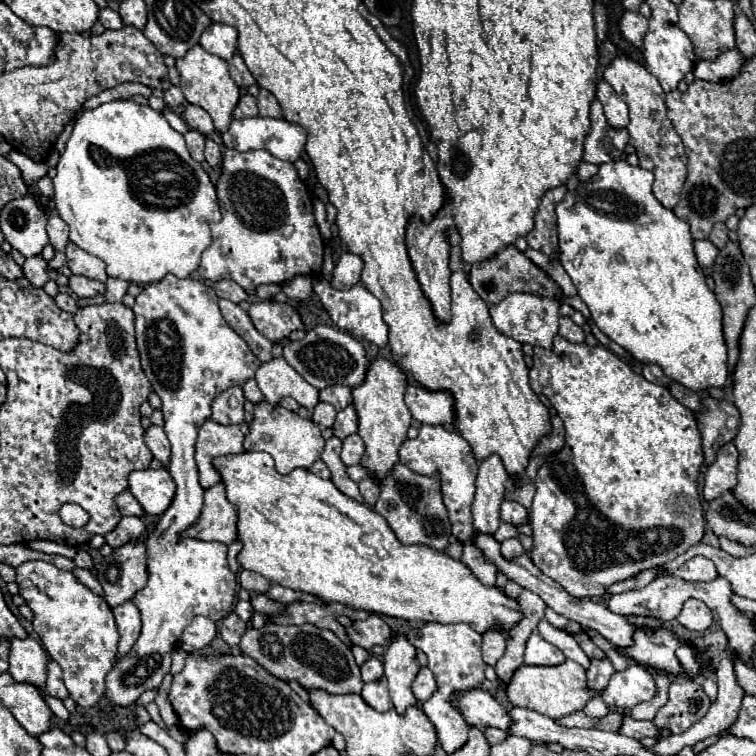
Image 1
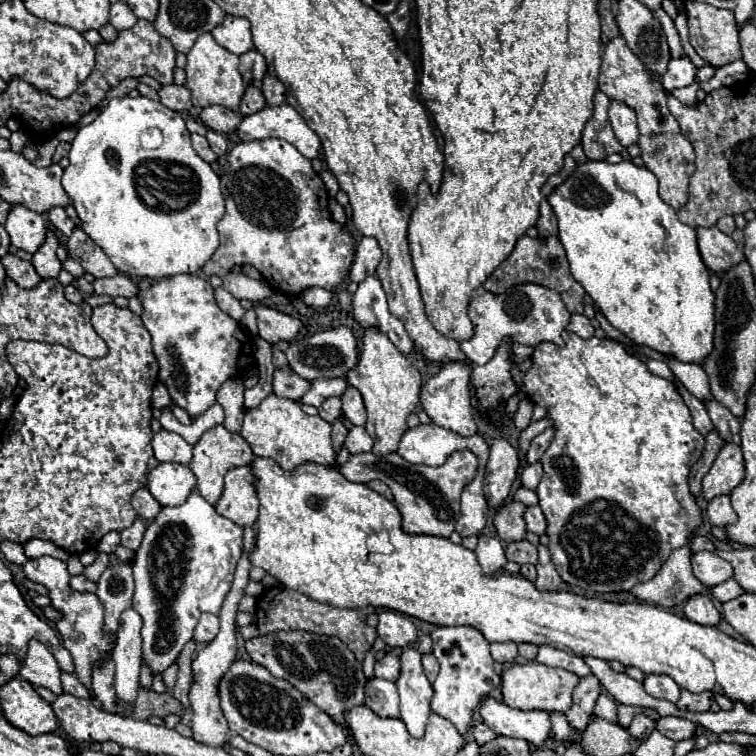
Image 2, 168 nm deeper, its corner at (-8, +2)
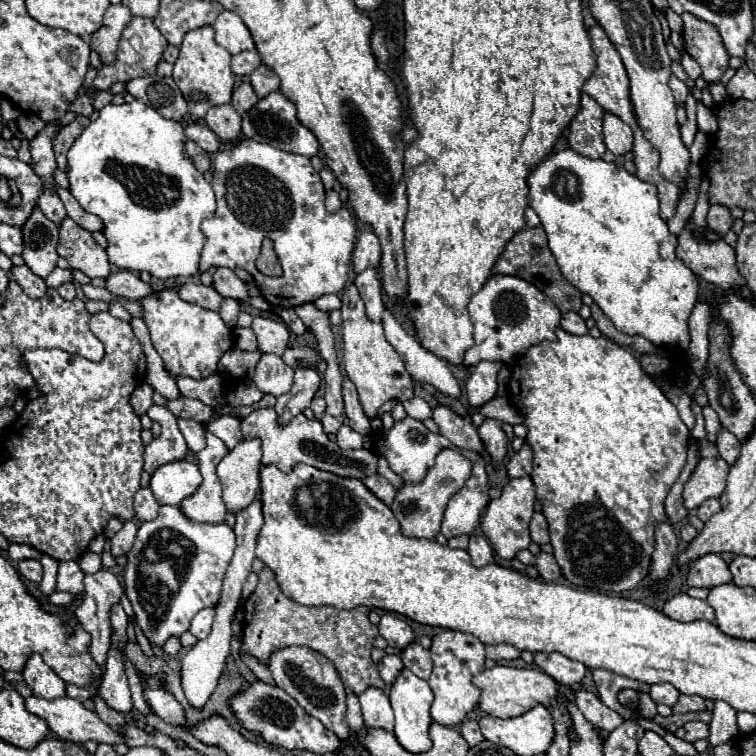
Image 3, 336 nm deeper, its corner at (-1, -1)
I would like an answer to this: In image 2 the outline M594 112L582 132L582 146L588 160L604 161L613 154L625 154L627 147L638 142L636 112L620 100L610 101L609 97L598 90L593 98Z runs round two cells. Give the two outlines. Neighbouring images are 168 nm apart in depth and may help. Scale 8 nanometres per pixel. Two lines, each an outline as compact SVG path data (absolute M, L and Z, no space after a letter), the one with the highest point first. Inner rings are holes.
M598 90L593 98L594 112L582 132L582 146L588 160L604 161L613 154L625 154L609 123L610 99Z
M620 100L610 101L608 108L609 123L619 143L625 149L638 142L636 112Z

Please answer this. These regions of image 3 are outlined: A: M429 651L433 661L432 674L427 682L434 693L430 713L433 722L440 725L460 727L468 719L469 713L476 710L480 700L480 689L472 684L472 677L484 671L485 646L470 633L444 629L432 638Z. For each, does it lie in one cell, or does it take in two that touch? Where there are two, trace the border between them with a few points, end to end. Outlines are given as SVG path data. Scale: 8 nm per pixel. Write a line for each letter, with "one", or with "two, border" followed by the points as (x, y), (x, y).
A: one

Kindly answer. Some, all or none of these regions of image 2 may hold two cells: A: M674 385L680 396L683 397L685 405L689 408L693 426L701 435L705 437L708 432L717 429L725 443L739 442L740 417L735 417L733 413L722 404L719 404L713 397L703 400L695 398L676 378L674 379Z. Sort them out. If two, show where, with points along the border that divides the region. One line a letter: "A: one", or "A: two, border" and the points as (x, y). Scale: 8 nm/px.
A: two, border (702, 400), (701, 403), (714, 428)

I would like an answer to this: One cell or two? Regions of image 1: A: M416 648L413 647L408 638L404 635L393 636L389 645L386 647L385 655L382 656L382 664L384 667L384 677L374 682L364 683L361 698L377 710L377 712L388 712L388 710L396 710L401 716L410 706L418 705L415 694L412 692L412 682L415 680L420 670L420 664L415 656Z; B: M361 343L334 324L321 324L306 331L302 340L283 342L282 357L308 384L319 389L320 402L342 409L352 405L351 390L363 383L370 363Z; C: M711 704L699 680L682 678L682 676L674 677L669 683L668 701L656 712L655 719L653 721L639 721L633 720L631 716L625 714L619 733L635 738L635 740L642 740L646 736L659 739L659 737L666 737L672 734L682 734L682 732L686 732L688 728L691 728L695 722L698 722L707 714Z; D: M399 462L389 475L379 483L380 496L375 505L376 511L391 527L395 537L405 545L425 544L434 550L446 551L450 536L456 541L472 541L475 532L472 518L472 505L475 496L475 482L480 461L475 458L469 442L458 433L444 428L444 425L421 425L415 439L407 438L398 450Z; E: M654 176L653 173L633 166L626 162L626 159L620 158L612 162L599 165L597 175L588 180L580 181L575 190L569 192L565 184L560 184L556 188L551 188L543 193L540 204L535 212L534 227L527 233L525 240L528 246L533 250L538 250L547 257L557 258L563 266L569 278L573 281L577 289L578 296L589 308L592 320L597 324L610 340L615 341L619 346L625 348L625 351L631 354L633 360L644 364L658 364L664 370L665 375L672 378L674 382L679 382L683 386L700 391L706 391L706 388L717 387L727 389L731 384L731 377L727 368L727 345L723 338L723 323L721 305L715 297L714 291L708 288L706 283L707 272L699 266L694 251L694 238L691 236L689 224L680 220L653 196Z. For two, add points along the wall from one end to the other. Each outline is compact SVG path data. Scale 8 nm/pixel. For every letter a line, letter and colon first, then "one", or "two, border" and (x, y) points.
A: two, border (383, 677), (387, 682), (387, 691), (392, 708)
B: two, border (351, 389), (347, 385), (335, 383), (319, 391)
C: two, border (651, 721), (660, 728), (666, 727), (672, 733)
D: two, border (399, 462), (418, 473), (429, 474), (435, 471), (438, 474), (452, 534)
E: two, border (567, 190), (554, 206), (557, 257)

